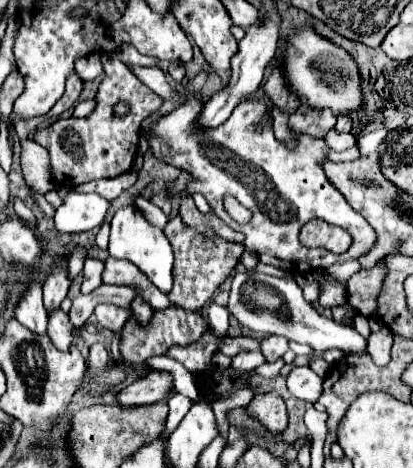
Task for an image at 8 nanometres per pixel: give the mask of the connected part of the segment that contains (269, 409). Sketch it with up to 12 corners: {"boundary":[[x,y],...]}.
{"boundary":[[253,393],[245,413],[269,433],[287,429],[285,403],[275,393]]}

